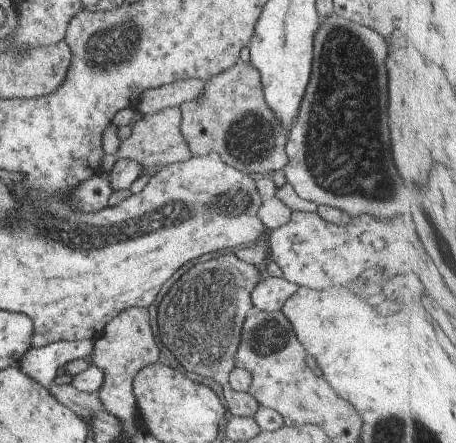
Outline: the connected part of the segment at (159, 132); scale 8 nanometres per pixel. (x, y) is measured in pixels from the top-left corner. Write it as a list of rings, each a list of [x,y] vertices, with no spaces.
[[[179,106],[169,107],[169,109],[153,113],[153,115],[144,115],[131,127],[131,135],[121,140],[115,158],[117,160],[131,159],[131,161],[134,161],[135,166],[143,167],[143,173],[155,173],[155,171],[164,168],[166,165],[189,161],[192,153],[181,133],[181,120],[182,113]]]

